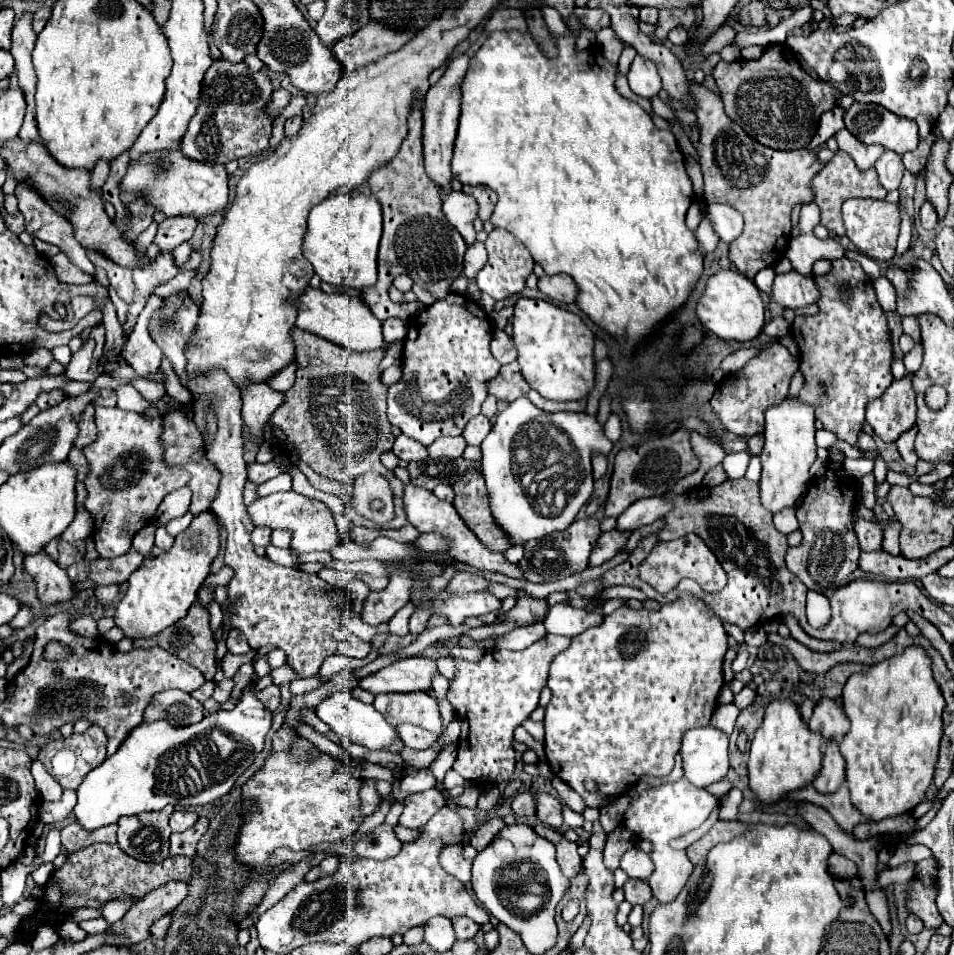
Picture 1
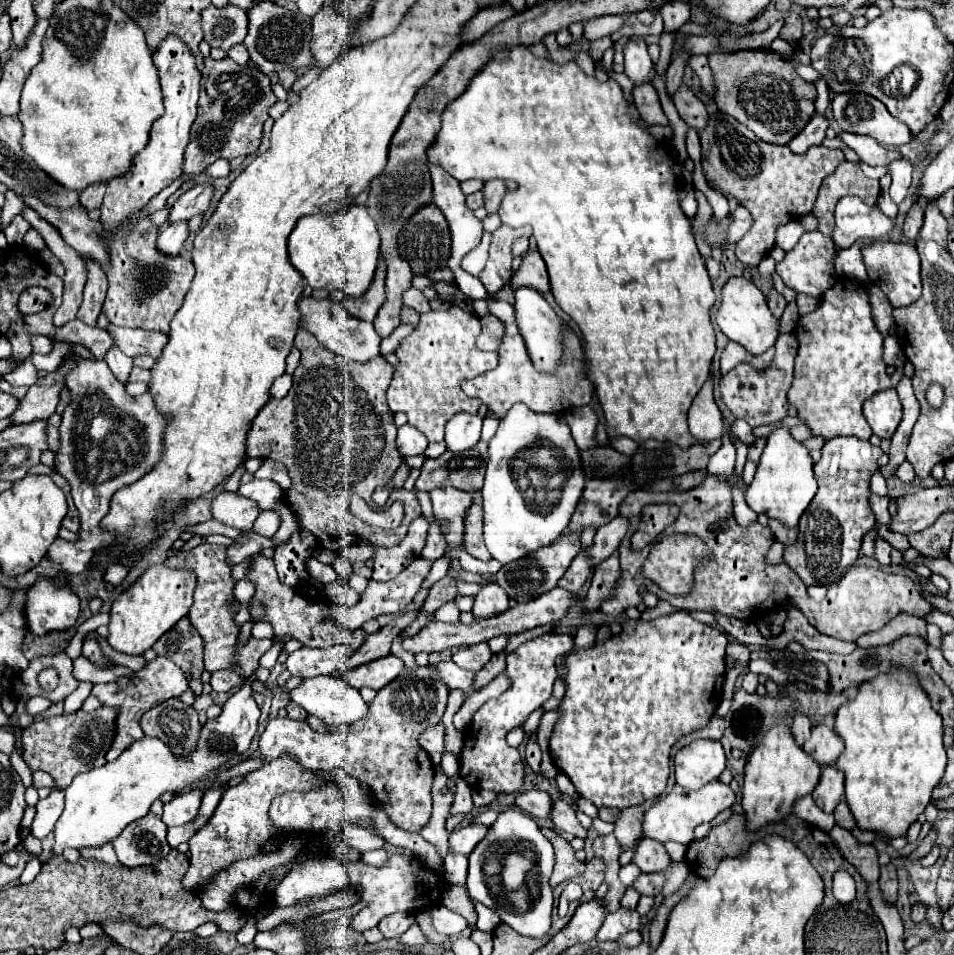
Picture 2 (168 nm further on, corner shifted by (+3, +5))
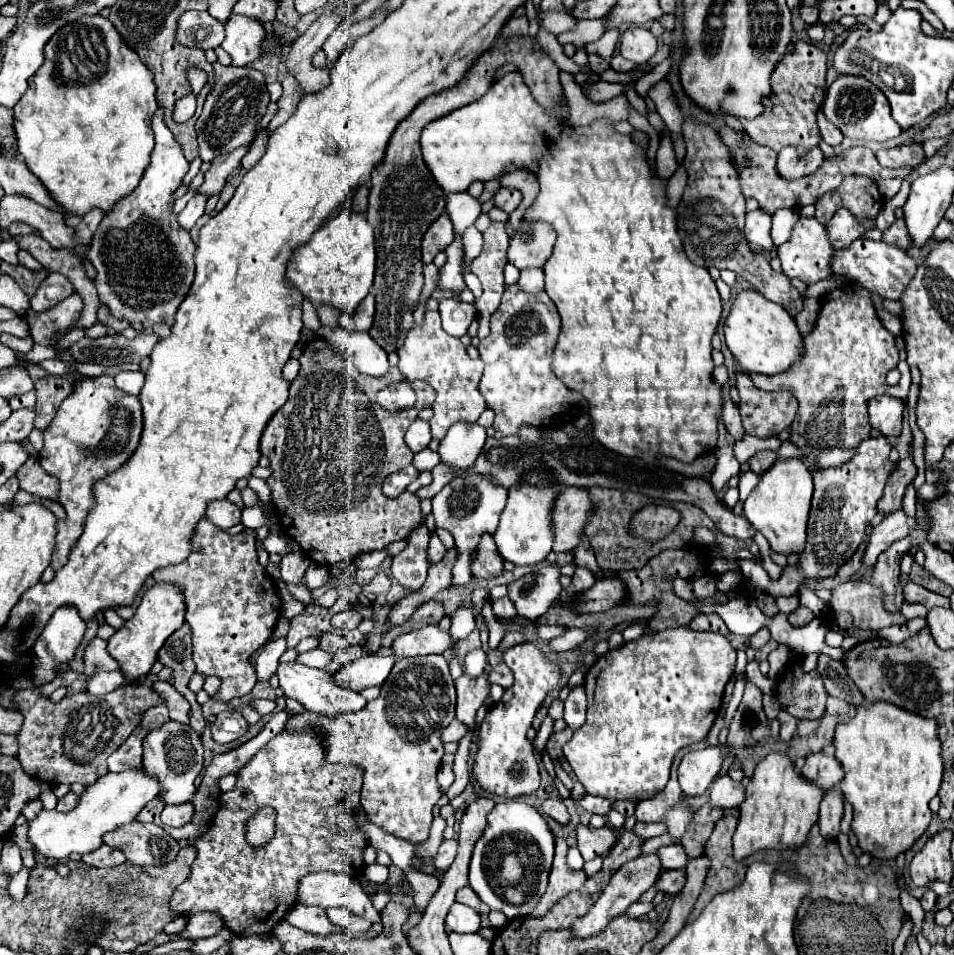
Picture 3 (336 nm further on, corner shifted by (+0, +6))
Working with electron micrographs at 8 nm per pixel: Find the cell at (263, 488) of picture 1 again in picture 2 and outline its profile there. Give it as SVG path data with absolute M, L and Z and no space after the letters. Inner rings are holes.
M253 479L241 485L239 493L249 499L255 499L261 509L273 509L285 497L285 491L281 489L281 485L271 479Z

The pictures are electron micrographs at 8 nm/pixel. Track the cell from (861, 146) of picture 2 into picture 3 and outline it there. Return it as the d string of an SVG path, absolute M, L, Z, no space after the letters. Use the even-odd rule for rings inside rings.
M920 144L920 152L916 150L916 146L902 146L902 148L888 148L888 150L880 150L876 152L876 158L880 162L880 166L884 168L918 168L926 156Z

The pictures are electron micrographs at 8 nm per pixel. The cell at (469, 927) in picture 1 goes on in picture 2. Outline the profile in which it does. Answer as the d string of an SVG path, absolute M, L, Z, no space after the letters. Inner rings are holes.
M447 885L445 891L443 891L443 905L455 913L459 913L461 917L467 919L469 927L475 929L475 921L477 921L477 913L475 913L475 907L467 895L467 891L463 887L457 887L457 885Z

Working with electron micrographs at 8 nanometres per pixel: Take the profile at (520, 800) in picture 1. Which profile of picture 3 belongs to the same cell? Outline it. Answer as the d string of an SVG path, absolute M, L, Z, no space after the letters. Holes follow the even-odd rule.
M546 800L542 804L542 812L548 814L550 818L554 818L556 822L560 824L568 824L570 822L570 814L568 814L568 808L562 800Z

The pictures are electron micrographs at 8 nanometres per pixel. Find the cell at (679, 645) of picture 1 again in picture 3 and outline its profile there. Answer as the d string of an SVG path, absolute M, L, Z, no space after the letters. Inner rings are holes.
M680 626L680 628L672 628L672 630L664 630L664 632L658 632L658 634L644 634L640 636L638 640L632 640L632 642L626 642L624 646L616 648L616 650L610 650L606 652L604 656L600 656L596 660L596 664L588 670L586 674L586 680L584 680L584 688L586 688L586 696L588 696L588 716L586 716L586 722L582 728L578 728L572 736L572 740L564 746L564 756L568 760L568 764L572 766L576 778L584 784L586 792L588 794L594 794L594 796L602 796L602 798L608 798L608 800L632 800L632 802L642 802L646 798L652 798L654 794L658 794L666 782L668 782L668 776L670 776L670 766L672 766L672 760L674 760L674 754L684 748L684 746L690 746L690 744L696 744L700 740L704 740L720 712L720 702L722 702L722 694L724 694L724 686L728 684L730 676L734 674L734 668L736 668L736 650L732 648L730 640L722 634L716 634L716 632L694 632L686 626Z

